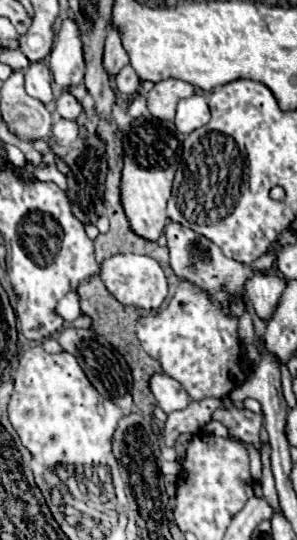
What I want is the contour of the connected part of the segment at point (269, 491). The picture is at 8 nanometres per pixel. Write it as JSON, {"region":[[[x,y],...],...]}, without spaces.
{"region":[[[269,444],[263,446],[263,450],[261,450],[261,460],[263,460],[263,478],[261,478],[263,496],[267,498],[267,504],[275,510],[275,514],[279,514],[279,512],[281,512],[281,508],[279,508],[279,498],[277,498],[273,474],[271,474],[271,468],[269,468]]]}

